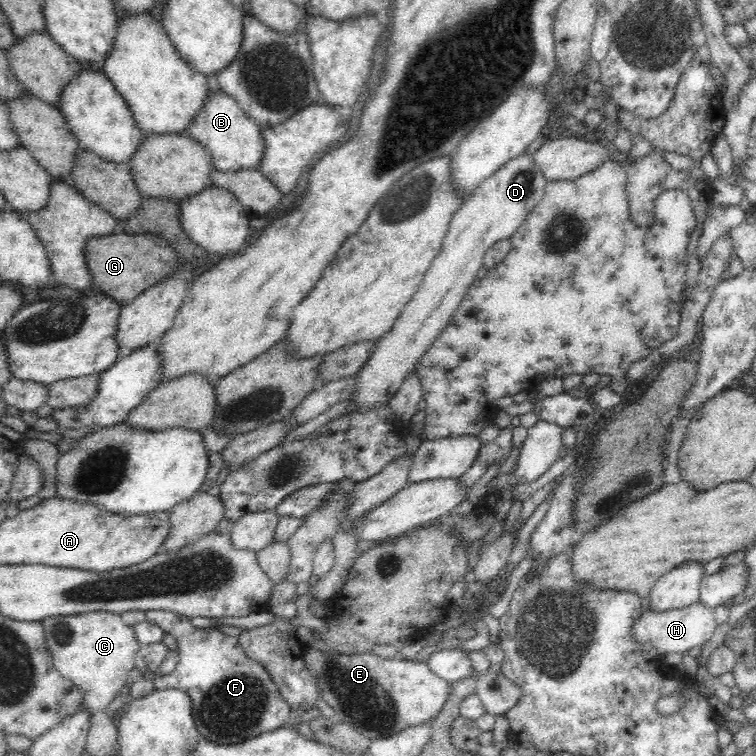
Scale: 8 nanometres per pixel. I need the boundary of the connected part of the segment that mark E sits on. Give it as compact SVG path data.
M304 644L302 660L312 675L320 697L335 710L336 720L349 724L367 739L384 738L422 722L435 718L442 710L450 692L450 683L432 673L425 661L409 661L400 657L389 659L373 652L364 654L342 654L336 650L320 650Z

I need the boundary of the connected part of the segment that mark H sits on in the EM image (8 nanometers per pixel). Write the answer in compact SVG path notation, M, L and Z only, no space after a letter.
M698 601L684 608L672 608L672 610L664 610L664 612L649 608L634 620L630 635L640 647L651 644L662 657L668 652L683 654L690 648L703 646L714 634L716 626L713 609Z

